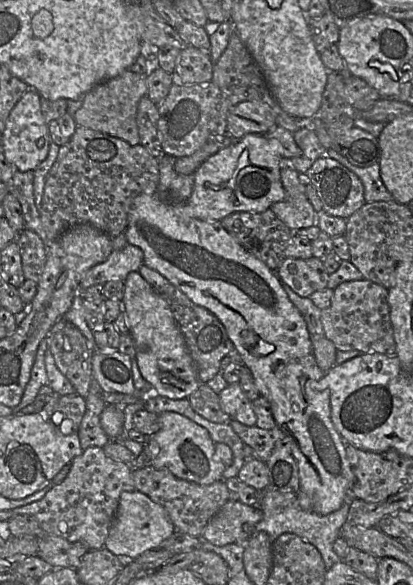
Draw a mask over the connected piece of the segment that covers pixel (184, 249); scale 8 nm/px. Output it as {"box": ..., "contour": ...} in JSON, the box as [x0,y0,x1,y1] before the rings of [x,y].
{"box":[124,193,355,515],"contour":[[[142,193],[133,199],[124,234],[129,244],[143,251],[144,265],[160,273],[224,325],[235,350],[251,370],[261,396],[270,403],[276,425],[292,438],[292,454],[299,472],[299,506],[320,515],[338,510],[346,501],[347,494],[351,494],[355,476],[346,455],[346,442],[331,419],[329,391],[316,390],[317,381],[325,372],[316,362],[307,324],[288,298],[276,273],[240,245],[220,221],[195,218],[189,215],[186,203],[170,202],[158,193]]]}

